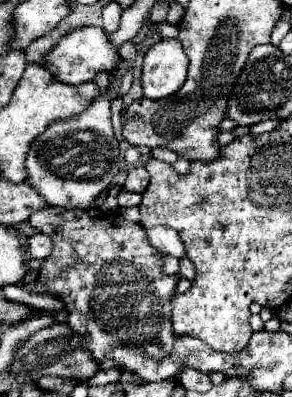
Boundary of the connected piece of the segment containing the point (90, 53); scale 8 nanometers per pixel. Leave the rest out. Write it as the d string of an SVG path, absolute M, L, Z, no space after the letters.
M82 27L82 29L70 31L68 35L60 37L56 47L42 57L42 67L52 71L60 83L80 85L80 83L92 81L96 73L100 71L114 69L118 59L120 59L118 51L114 49L114 45L108 41L106 33L100 27Z

